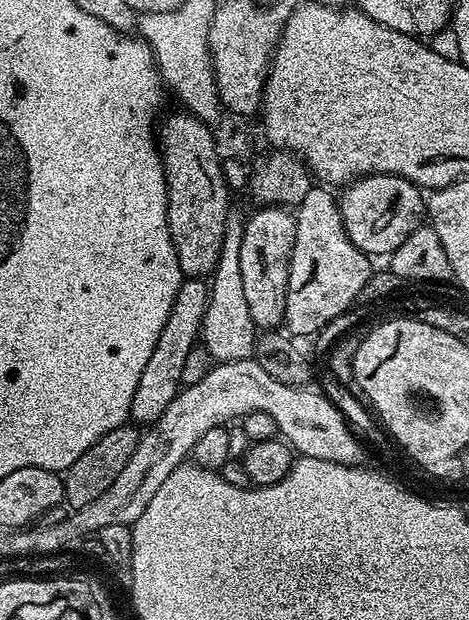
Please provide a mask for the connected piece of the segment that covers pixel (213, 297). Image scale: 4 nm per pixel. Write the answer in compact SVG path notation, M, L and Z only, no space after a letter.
M235 201L230 202L225 217L225 237L215 270L208 286L207 307L200 331L204 350L214 362L243 360L254 354L257 328L246 304L245 288L242 287L241 242L247 224L247 209Z

